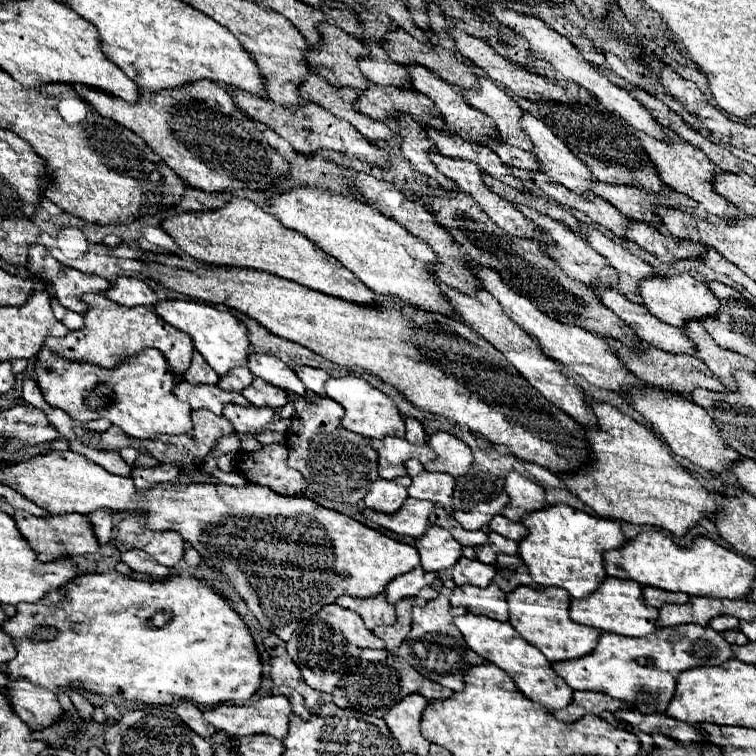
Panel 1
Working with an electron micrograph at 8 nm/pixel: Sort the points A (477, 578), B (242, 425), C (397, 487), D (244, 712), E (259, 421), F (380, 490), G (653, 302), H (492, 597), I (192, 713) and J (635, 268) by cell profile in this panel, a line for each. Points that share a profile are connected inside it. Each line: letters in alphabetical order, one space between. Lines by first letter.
A
B E
C F
D
G
H
I
J

